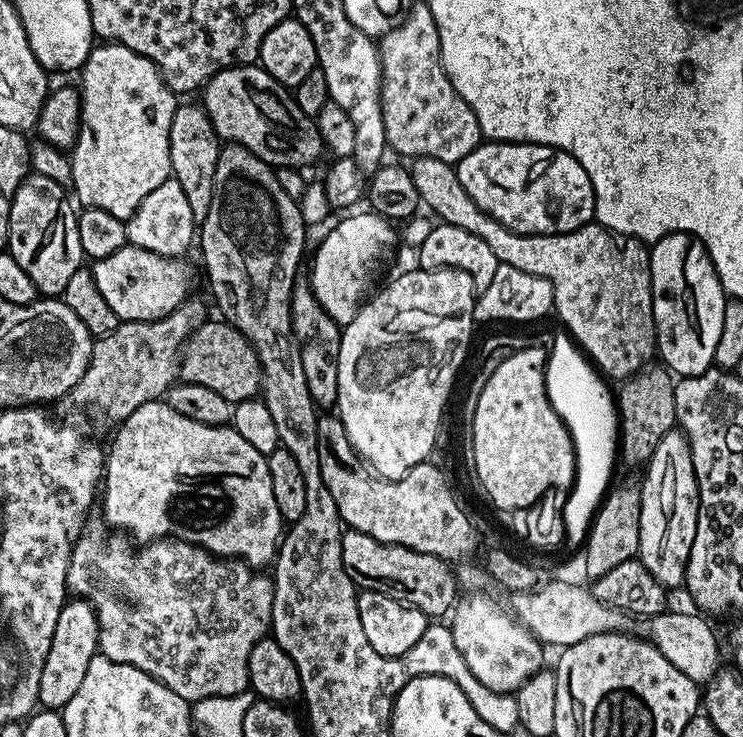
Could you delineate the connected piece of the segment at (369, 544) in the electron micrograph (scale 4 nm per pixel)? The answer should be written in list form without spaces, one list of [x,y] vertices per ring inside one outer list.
[[[354,528],[341,531],[340,537],[342,538],[342,566],[357,589],[381,592],[390,598],[401,600],[403,604],[422,610],[430,618],[440,618],[443,617],[440,616],[443,612],[448,614],[453,611],[458,600],[458,595],[456,596],[458,585],[449,561],[439,560],[434,554],[422,554],[418,550],[410,550],[406,546],[380,544],[378,538],[370,538],[370,534],[364,534]]]

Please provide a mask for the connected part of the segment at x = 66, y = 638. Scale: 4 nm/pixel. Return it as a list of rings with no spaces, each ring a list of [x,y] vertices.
[[[72,598],[58,614],[58,626],[50,642],[50,654],[42,666],[42,682],[38,684],[39,707],[44,710],[63,710],[66,702],[74,698],[78,686],[82,686],[82,677],[86,675],[86,666],[98,654],[100,642],[100,623],[96,612],[87,600]]]

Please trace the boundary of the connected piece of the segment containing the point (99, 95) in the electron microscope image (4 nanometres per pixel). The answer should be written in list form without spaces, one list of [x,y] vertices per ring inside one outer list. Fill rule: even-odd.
[[[100,42],[93,47],[91,54],[86,58],[83,68],[79,69],[80,84],[80,129],[76,135],[76,142],[70,149],[72,155],[72,188],[76,191],[76,196],[81,200],[84,208],[97,208],[106,210],[106,214],[114,214],[114,218],[127,222],[135,214],[138,206],[142,206],[142,198],[146,194],[151,194],[156,187],[162,186],[172,176],[172,163],[170,162],[170,122],[174,122],[174,114],[178,107],[177,93],[171,92],[166,86],[164,76],[156,68],[150,58],[130,50],[130,46],[122,46],[115,42]]]

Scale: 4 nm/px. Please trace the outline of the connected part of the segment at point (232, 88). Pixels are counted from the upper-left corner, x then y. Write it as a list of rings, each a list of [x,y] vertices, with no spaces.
[[[259,63],[237,64],[234,68],[227,68],[218,74],[214,74],[202,89],[202,106],[208,111],[210,122],[214,126],[217,136],[221,141],[240,144],[246,150],[250,150],[262,162],[271,164],[277,169],[283,168],[304,168],[312,164],[320,155],[325,155],[326,145],[316,121],[299,108],[295,99],[288,98],[288,101],[280,100],[280,95],[285,95],[284,85],[276,81],[266,69],[260,67]]]

